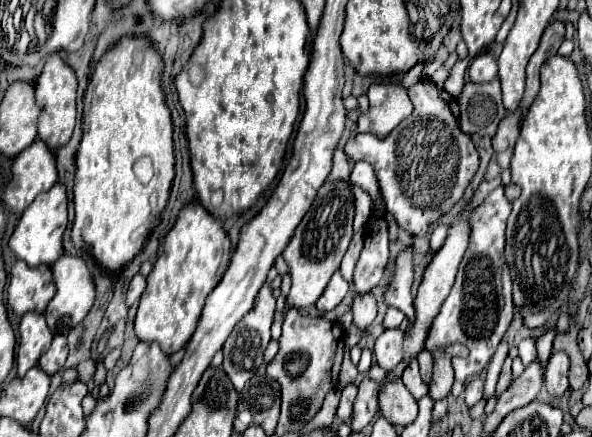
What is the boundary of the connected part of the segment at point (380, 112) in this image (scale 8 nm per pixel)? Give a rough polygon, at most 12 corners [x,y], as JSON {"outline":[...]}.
{"outline":[[373,83],[359,133],[383,137],[413,113],[401,83]]}

